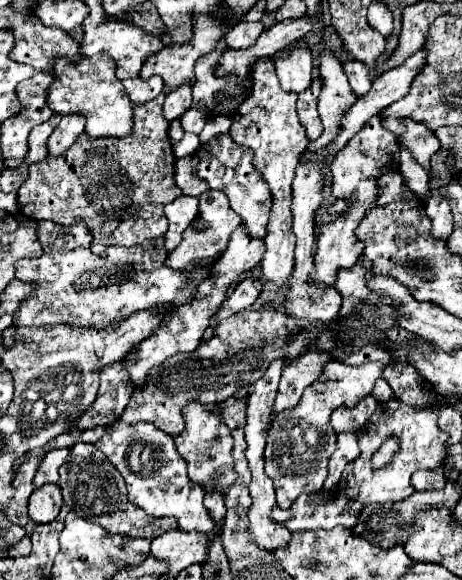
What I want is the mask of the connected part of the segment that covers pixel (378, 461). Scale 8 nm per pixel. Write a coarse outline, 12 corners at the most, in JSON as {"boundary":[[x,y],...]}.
{"boundary":[[389,436],[373,454],[373,468],[383,468],[397,452],[397,438]]}

